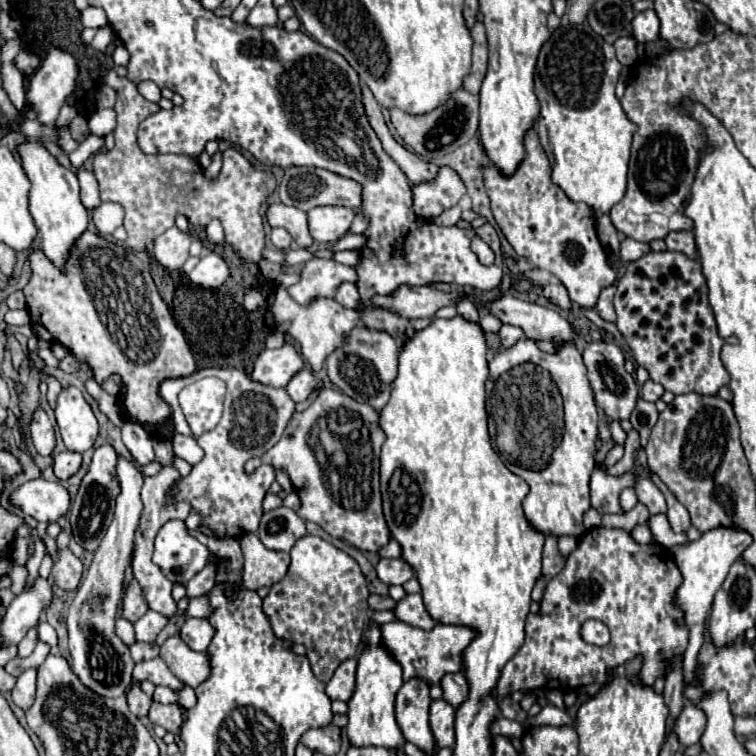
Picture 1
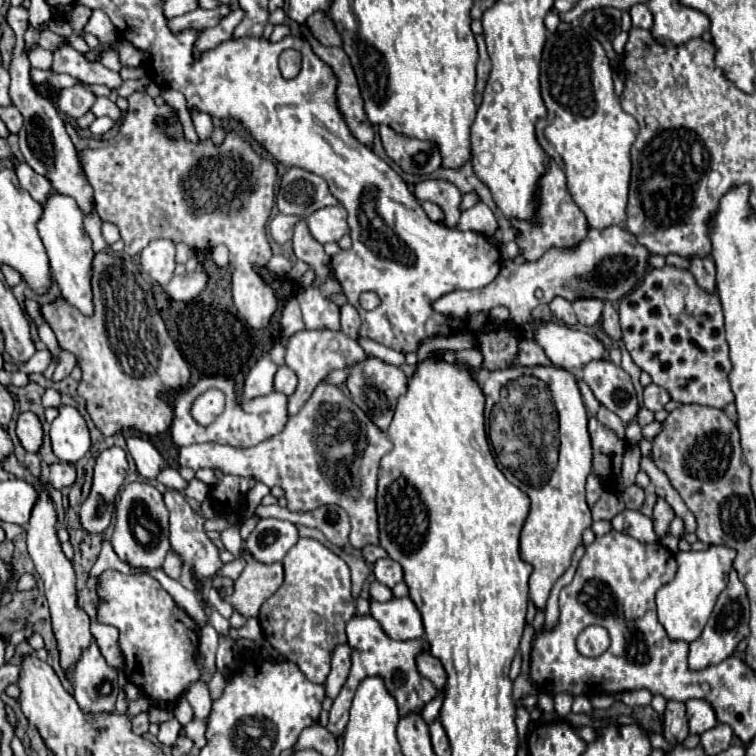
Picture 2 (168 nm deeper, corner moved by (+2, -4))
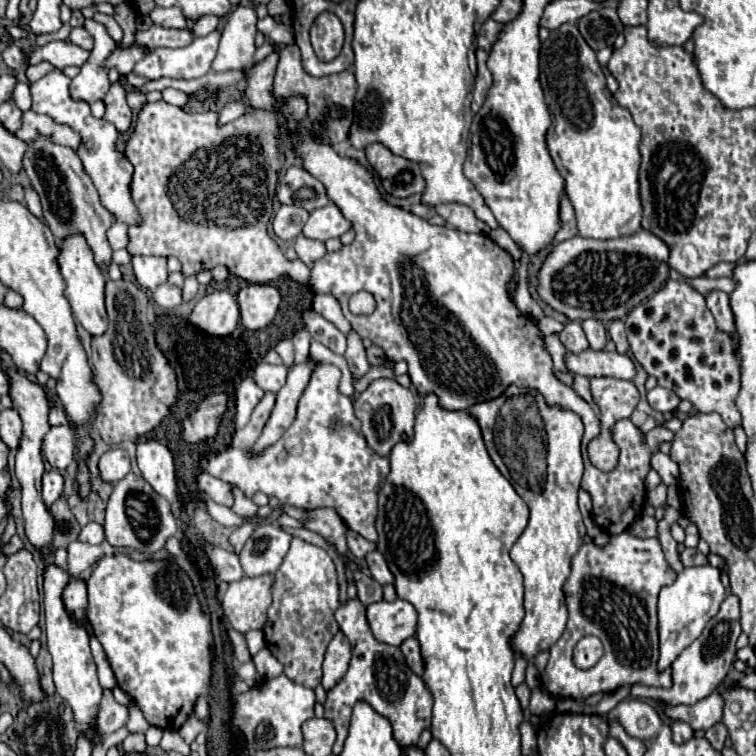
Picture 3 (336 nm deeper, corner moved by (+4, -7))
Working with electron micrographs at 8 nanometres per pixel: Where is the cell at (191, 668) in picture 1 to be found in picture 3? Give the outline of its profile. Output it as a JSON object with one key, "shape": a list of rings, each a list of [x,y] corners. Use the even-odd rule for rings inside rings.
{"shape":[[[193,712],[189,718],[187,718],[187,722],[179,728],[179,734],[181,734],[181,738],[187,742],[187,744],[191,744],[193,740],[195,740],[195,736],[201,732],[201,728],[203,728],[203,722],[197,718],[197,714]]]}

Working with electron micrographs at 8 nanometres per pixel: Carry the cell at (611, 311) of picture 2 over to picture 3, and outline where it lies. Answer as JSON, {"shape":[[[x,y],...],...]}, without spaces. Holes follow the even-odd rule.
{"shape":[[[613,320],[611,326],[609,326],[609,336],[611,340],[615,342],[617,346],[617,352],[623,354],[629,350],[629,342],[627,342],[627,336],[625,336],[625,324],[621,320]]]}

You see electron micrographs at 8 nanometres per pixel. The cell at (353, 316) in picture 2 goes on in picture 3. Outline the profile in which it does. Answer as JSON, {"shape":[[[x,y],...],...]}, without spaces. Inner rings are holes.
{"shape":[[[351,330],[347,334],[347,352],[345,352],[345,360],[349,364],[349,370],[353,372],[355,378],[363,376],[367,370],[369,370],[369,362],[365,358],[365,346],[363,346],[363,340],[361,336]]]}

